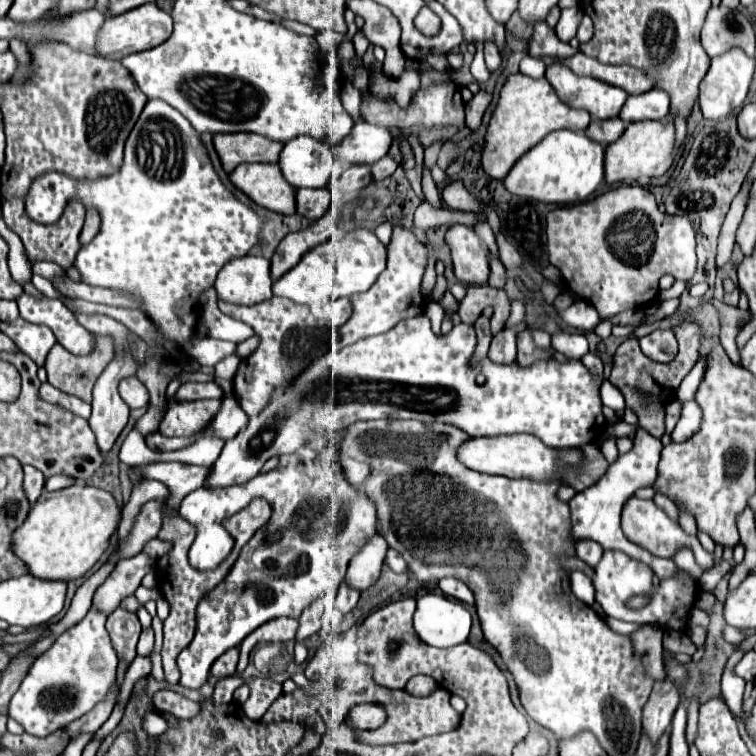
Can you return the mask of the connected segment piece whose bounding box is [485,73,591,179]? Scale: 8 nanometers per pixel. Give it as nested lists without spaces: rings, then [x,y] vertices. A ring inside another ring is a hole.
[[[511,75],[501,89],[501,99],[489,123],[485,135],[485,173],[493,179],[505,179],[517,159],[537,145],[545,135],[555,129],[573,129],[585,131],[591,123],[591,115],[585,109],[573,109],[563,103],[551,83],[543,79],[531,79],[527,75]]]

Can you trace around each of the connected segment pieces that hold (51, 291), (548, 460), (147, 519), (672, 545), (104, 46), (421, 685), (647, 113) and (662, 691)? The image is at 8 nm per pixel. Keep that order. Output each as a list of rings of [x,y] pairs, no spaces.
[[[35,275],[33,277],[33,285],[45,295],[45,297],[61,297],[61,293],[51,285],[51,281],[49,279],[45,279],[45,277],[41,277],[41,275]]]
[[[499,435],[499,437],[473,437],[463,441],[457,447],[457,459],[479,473],[493,473],[503,477],[531,477],[531,479],[551,479],[559,477],[559,471],[555,469],[555,449],[545,447],[537,437],[533,435]]]
[[[153,499],[143,505],[143,509],[137,515],[137,521],[131,529],[131,535],[125,539],[125,545],[121,549],[121,559],[141,553],[145,543],[157,537],[161,525],[163,525],[163,505],[165,505],[163,499]]]
[[[629,499],[627,505],[623,507],[621,513],[621,527],[625,531],[625,535],[629,535],[629,540],[642,546],[650,551],[653,555],[663,558],[671,558],[679,547],[688,546],[690,549],[695,547],[695,561],[699,567],[703,567],[703,571],[709,571],[715,565],[715,551],[707,551],[699,539],[695,535],[687,535],[681,525],[677,521],[673,521],[671,517],[649,517],[649,515],[667,515],[663,509],[659,509],[651,499]]]
[[[145,3],[137,9],[131,9],[131,11],[123,13],[123,15],[105,19],[105,25],[103,25],[101,35],[99,35],[97,51],[103,57],[119,59],[121,55],[125,57],[129,53],[147,51],[147,49],[153,49],[153,47],[161,45],[163,41],[167,41],[171,37],[171,31],[173,31],[171,15],[165,9],[161,9],[157,3]]]
[[[415,675],[407,681],[405,689],[411,693],[411,695],[417,695],[417,697],[427,697],[431,695],[435,689],[437,689],[437,683],[435,679],[427,677],[427,675]]]
[[[655,87],[643,95],[629,97],[627,103],[623,105],[623,111],[619,113],[619,117],[625,123],[647,121],[647,119],[661,121],[669,115],[669,109],[671,109],[671,99],[669,99],[667,91]]]
[[[667,679],[663,683],[653,685],[651,697],[649,697],[647,705],[643,707],[643,735],[647,735],[653,745],[657,745],[657,741],[661,739],[665,729],[671,725],[671,717],[673,717],[677,705],[679,705],[679,691]]]

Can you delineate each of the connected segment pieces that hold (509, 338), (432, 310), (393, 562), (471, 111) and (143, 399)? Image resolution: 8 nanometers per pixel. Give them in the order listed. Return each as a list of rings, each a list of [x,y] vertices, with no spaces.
[[[517,323],[513,327],[505,327],[501,329],[489,347],[489,359],[493,359],[495,363],[511,363],[515,361],[517,355],[517,335],[527,329],[527,323]]]
[[[430,302],[426,305],[425,313],[430,319],[433,332],[441,335],[441,324],[445,315],[443,307],[437,302]]]
[[[387,549],[387,555],[385,555],[385,563],[395,571],[395,573],[405,573],[407,571],[407,565],[405,565],[405,559],[395,551],[395,549]]]
[[[479,91],[477,95],[473,95],[473,99],[469,103],[465,103],[465,123],[471,131],[477,131],[481,127],[481,119],[483,119],[489,103],[491,103],[491,95],[485,91]]]
[[[123,379],[119,382],[118,391],[129,409],[139,409],[149,405],[149,391],[143,387],[139,379]]]

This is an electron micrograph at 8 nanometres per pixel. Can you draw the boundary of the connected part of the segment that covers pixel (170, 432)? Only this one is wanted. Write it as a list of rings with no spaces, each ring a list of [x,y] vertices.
[[[175,397],[169,399],[169,409],[163,417],[163,423],[159,427],[159,433],[165,437],[189,437],[213,419],[213,415],[219,411],[221,401],[219,399],[203,399],[203,401],[177,401]]]

